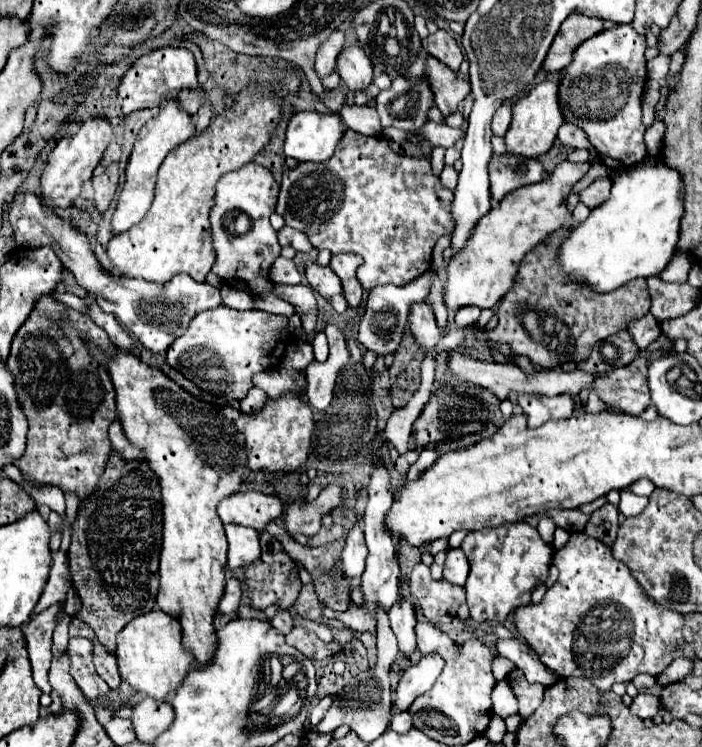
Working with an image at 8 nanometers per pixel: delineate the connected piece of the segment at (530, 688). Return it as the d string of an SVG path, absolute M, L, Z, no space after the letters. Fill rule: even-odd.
M513 670L509 676L507 676L507 682L511 684L517 700L519 700L519 716L521 718L527 718L531 716L539 702L543 700L543 692L545 692L545 686L543 684L531 684L527 682L525 674L521 670Z

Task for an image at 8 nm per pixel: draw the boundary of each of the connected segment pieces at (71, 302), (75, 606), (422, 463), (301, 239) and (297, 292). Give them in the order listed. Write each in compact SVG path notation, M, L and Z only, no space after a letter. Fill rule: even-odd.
M63 280L59 282L56 290L52 293L52 297L57 301L62 302L69 307L72 307L73 309L87 313L89 311L89 305L86 302L71 293L60 292L59 289L64 288L64 284L65 283L63 282Z
M71 586L67 592L65 600L65 609L67 614L75 616L81 609L81 601L75 592L75 589Z
M429 446L429 448L423 448L421 454L419 454L419 460L409 468L407 472L407 478L417 478L419 470L423 470L425 466L429 466L431 462L437 460L437 448L435 446Z
M283 226L283 228L277 232L277 238L279 238L279 244L281 244L281 246L293 246L295 250L305 252L305 254L311 250L311 242L305 238L305 234L301 234L301 232L295 230L295 228Z
M273 284L273 294L291 302L297 310L297 314L303 312L303 322L305 322L305 336L307 342L311 344L317 328L315 328L315 318L317 318L317 298L315 292L305 286L305 284L297 284L297 286L287 286L287 284Z

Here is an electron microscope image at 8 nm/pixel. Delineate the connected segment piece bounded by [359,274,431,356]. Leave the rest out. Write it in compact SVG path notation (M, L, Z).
M423 274L419 280L409 282L407 286L379 286L371 290L367 298L367 306L365 306L365 316L359 324L359 342L367 350L373 350L379 356L393 354L399 348L401 336L407 328L407 306L411 302L425 300L429 286L431 286L431 276Z

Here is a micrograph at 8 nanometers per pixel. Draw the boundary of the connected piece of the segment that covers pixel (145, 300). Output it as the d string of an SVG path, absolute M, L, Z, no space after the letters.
M19 194L9 206L9 220L15 230L15 242L23 248L41 248L41 246L53 246L59 260L67 270L73 272L77 282L95 296L97 304L113 314L131 334L137 336L137 340L151 352L161 354L165 352L173 340L177 340L191 318L197 312L217 308L221 304L221 292L217 286L211 286L207 282L195 282L187 274L177 274L171 282L159 286L153 282L143 280L129 280L129 278L115 278L109 272L101 268L97 262L89 240L85 234L75 230L69 220L63 220L53 214L49 206L45 206L35 194Z

